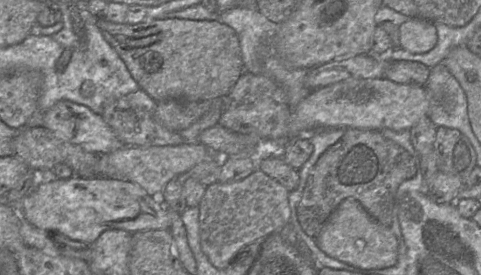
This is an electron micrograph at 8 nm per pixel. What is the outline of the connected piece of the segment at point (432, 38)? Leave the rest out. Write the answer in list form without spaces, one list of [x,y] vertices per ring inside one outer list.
[[[411,18],[399,27],[400,48],[413,53],[423,54],[437,43],[435,25],[429,21]]]

